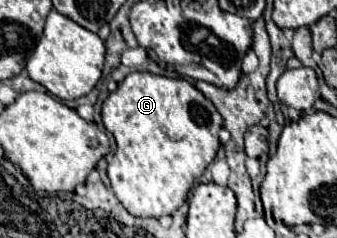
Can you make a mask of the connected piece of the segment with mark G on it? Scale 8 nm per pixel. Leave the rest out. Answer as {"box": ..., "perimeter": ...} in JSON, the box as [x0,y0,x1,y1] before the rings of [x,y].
{"box":[103,72,223,218],"perimeter":[[[131,72],[115,92],[107,96],[103,102],[103,124],[115,136],[117,152],[109,162],[107,176],[111,180],[111,188],[121,204],[133,216],[153,216],[159,218],[163,214],[173,214],[189,194],[195,178],[199,178],[207,164],[215,158],[221,142],[219,142],[219,128],[223,120],[213,108],[213,102],[205,98],[191,82],[185,78],[169,78],[157,76],[151,72]]]}

